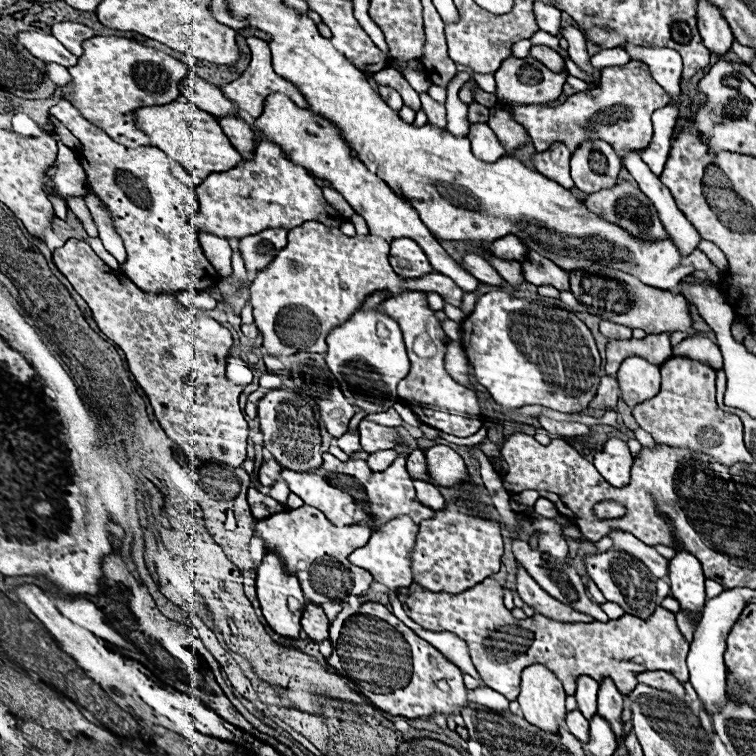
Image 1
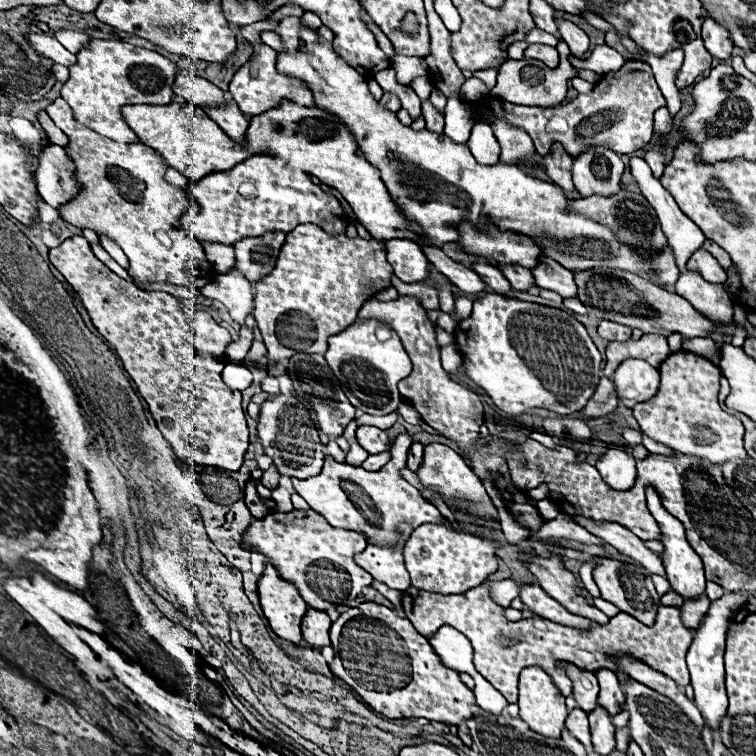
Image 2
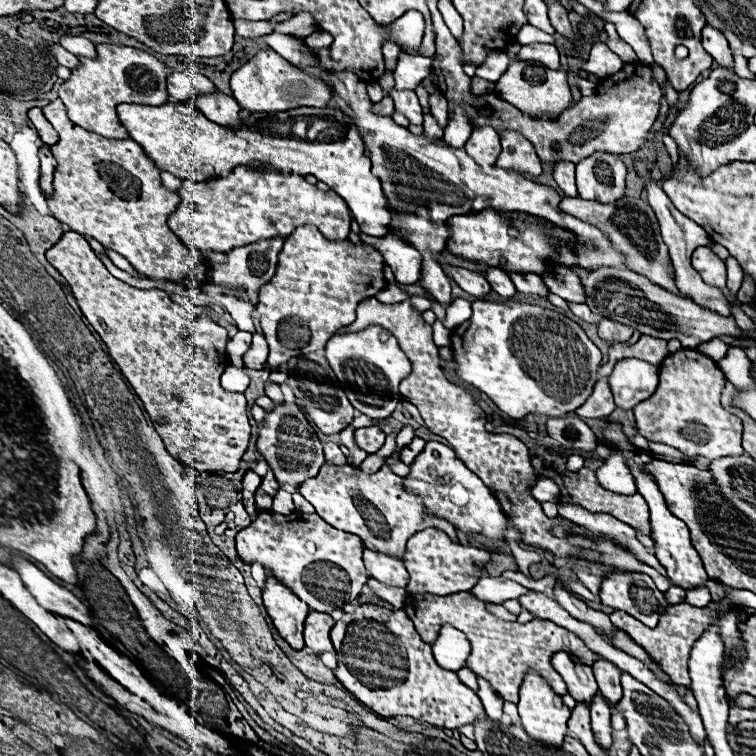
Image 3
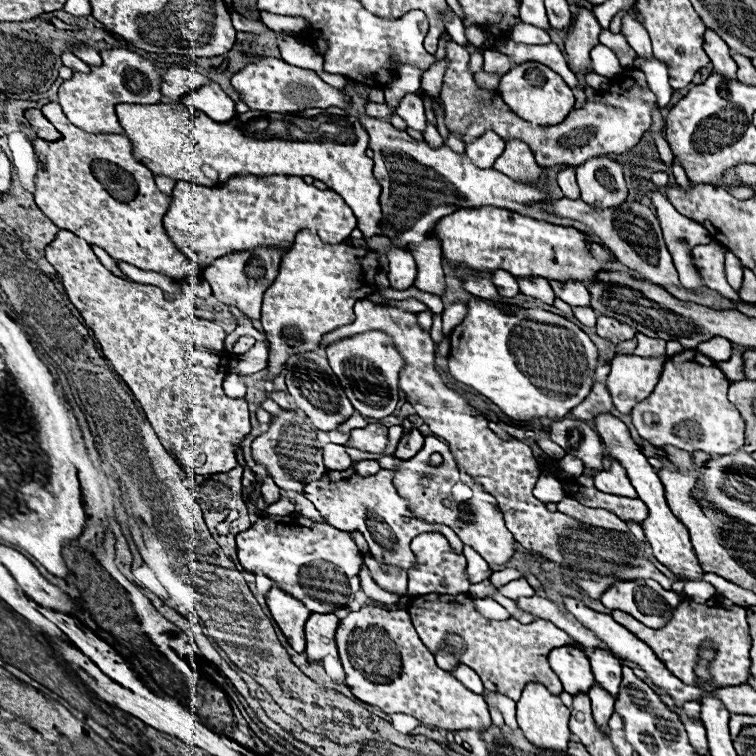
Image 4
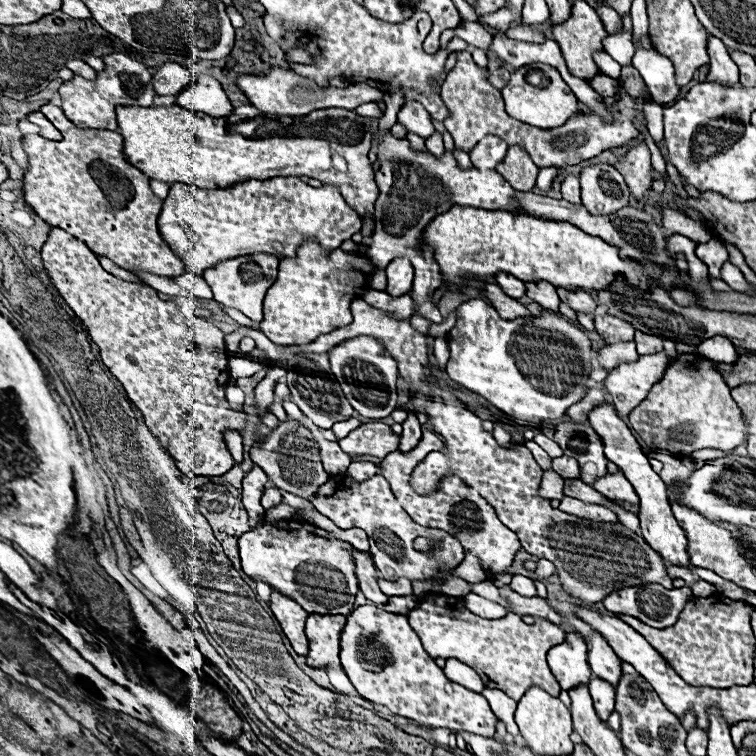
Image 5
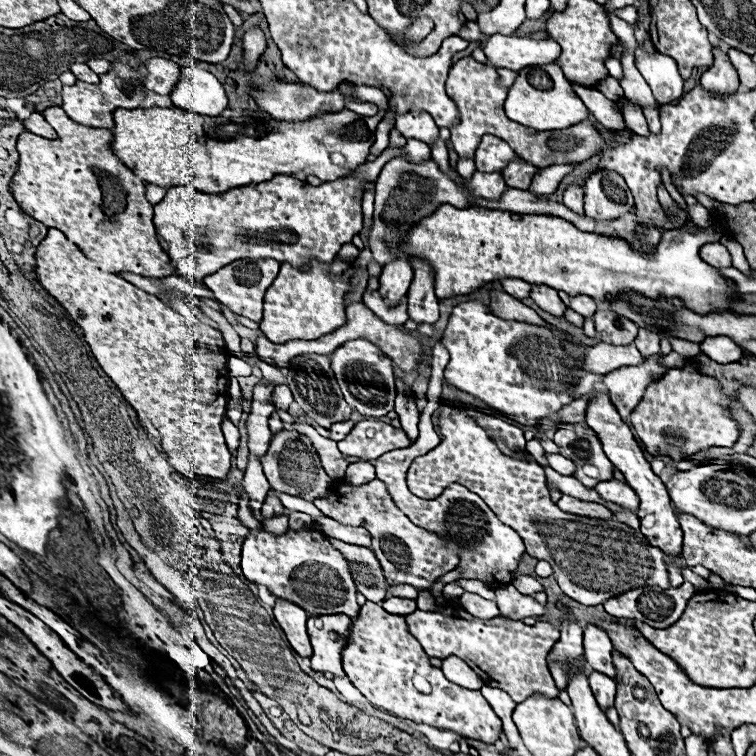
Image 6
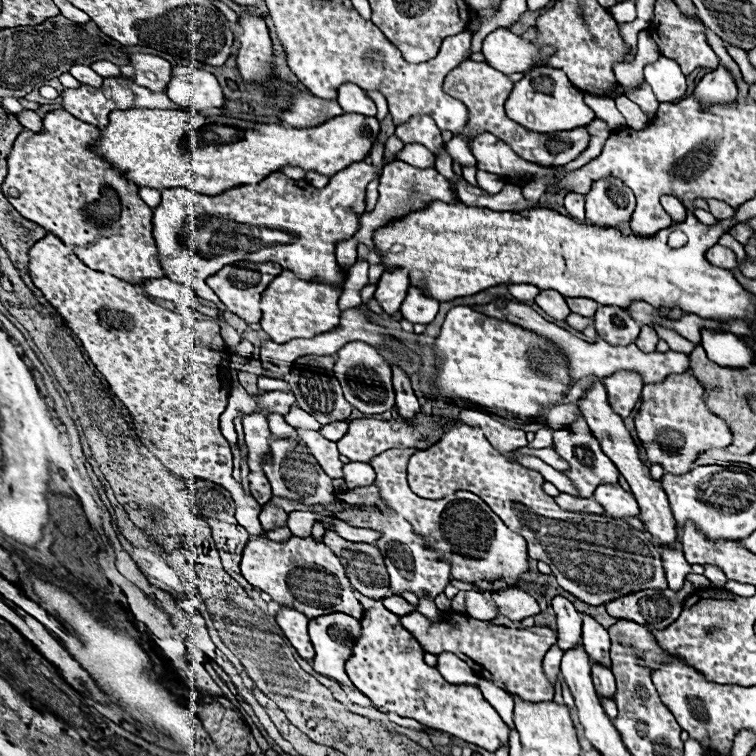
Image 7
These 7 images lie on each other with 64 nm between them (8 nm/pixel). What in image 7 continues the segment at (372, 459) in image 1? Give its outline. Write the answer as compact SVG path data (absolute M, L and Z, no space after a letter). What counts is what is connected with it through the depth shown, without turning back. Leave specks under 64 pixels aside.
M348 462L342 466L342 470L344 470L344 480L352 490L370 486L374 482L374 470L368 462Z

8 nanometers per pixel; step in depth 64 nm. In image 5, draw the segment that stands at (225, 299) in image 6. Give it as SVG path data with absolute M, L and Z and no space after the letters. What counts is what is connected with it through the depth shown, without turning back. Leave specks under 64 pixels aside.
M240 256L236 260L226 260L224 264L218 264L216 268L204 272L204 280L214 292L214 300L222 306L240 310L250 320L260 322L262 320L262 300L266 290L274 284L278 276L278 264L274 256Z

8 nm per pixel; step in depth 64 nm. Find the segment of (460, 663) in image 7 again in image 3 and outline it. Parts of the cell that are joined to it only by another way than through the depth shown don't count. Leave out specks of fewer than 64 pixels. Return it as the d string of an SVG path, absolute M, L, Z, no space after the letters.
M460 668L460 670L456 672L456 674L458 674L458 678L460 678L460 682L462 682L462 684L466 684L468 688L472 688L474 692L478 690L478 680L476 680L476 674L474 674L472 670L466 670L466 668Z

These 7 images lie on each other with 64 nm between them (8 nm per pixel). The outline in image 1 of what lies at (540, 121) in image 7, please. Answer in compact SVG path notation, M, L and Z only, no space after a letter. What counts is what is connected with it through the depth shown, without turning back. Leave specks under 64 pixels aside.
M510 56L504 60L504 64L496 70L496 98L516 102L516 104L548 104L552 100L558 100L562 96L562 86L568 76L567 70L564 72L553 72L544 68L538 60L528 58L514 58Z

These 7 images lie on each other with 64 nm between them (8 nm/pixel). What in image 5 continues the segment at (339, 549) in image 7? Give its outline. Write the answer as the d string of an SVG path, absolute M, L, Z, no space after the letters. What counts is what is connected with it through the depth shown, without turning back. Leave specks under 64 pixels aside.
M352 548L350 554L356 562L356 578L358 578L360 592L374 604L386 604L388 596L378 586L378 570L376 570L376 564L372 560L372 554L360 552L356 548Z

